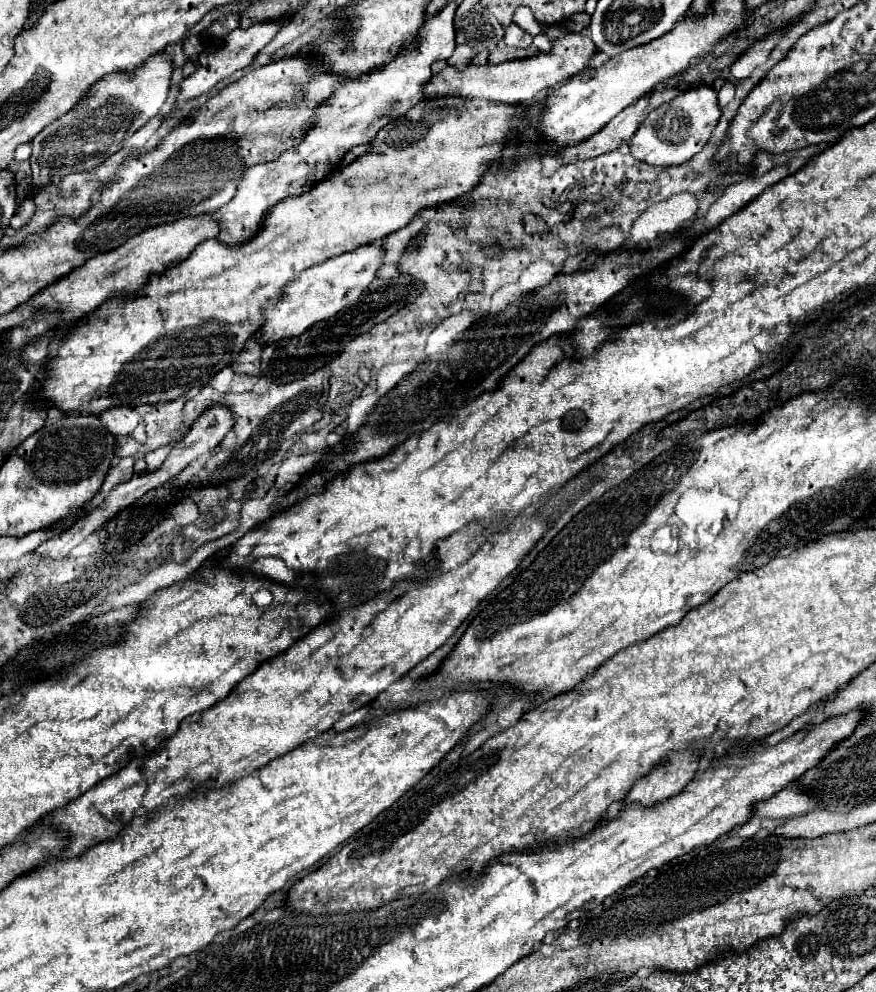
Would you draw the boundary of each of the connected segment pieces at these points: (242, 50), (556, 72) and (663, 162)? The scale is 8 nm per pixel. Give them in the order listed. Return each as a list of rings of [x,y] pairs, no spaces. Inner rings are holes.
[[[253,24],[253,26],[247,28],[247,30],[237,28],[237,30],[233,30],[233,32],[225,38],[223,48],[219,48],[217,52],[201,52],[201,54],[199,54],[199,66],[197,66],[197,70],[191,72],[189,76],[183,76],[183,80],[179,82],[179,94],[177,94],[173,106],[175,106],[175,108],[177,108],[177,106],[183,106],[185,102],[189,102],[189,100],[193,100],[193,98],[199,98],[201,94],[207,94],[213,86],[217,86],[221,80],[229,78],[233,72],[249,66],[249,64],[255,60],[255,56],[259,54],[259,50],[273,40],[273,36],[279,32],[281,26],[283,26],[283,24]]]
[[[567,34],[561,40],[553,42],[553,48],[549,54],[535,54],[529,58],[519,58],[519,60],[497,65],[470,64],[464,70],[459,70],[455,66],[447,66],[445,70],[433,74],[433,78],[423,86],[423,98],[461,96],[461,98],[471,98],[471,100],[485,98],[485,100],[495,100],[495,102],[521,104],[525,100],[533,100],[541,90],[551,88],[553,84],[589,66],[593,52],[595,52],[595,44],[591,44],[589,36]]]
[[[697,84],[685,90],[671,102],[655,108],[633,134],[631,154],[653,166],[675,166],[693,158],[707,144],[713,128],[717,126],[721,108],[717,104],[717,92],[709,84]]]

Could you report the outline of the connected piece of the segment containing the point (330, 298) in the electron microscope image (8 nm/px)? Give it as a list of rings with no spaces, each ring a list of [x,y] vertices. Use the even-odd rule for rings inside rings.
[[[365,244],[341,256],[329,258],[319,266],[303,270],[291,284],[287,284],[287,288],[283,288],[283,298],[275,306],[267,308],[267,312],[263,312],[265,324],[259,328],[259,332],[263,334],[263,344],[273,344],[281,338],[301,336],[315,322],[327,320],[345,306],[357,302],[357,298],[377,278],[377,268],[383,264],[383,254],[383,246]]]

